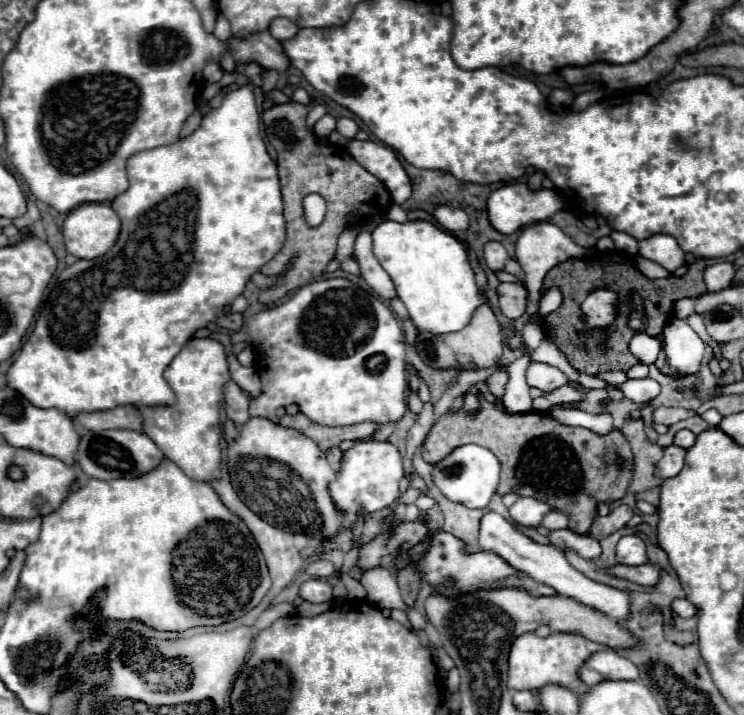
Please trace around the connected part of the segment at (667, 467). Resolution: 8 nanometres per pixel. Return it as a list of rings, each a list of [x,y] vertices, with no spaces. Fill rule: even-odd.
[[[668,446],[664,448],[662,458],[656,462],[656,476],[660,480],[668,480],[680,474],[682,466],[684,466],[684,458],[686,458],[686,450],[680,446]]]

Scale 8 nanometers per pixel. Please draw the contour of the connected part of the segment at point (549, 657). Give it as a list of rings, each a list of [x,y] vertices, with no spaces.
[[[530,632],[522,634],[512,642],[510,662],[508,662],[508,688],[538,690],[548,682],[556,682],[560,686],[568,686],[578,694],[582,694],[584,690],[588,690],[588,686],[584,686],[578,680],[578,668],[594,650],[598,650],[598,646],[578,634],[550,634],[548,638],[538,638],[536,634]]]

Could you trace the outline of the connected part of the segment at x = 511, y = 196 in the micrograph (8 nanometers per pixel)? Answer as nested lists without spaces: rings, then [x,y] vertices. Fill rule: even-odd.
[[[508,184],[508,186],[502,186],[490,194],[490,198],[488,198],[488,220],[498,232],[514,234],[522,226],[548,220],[552,214],[556,214],[564,206],[566,206],[566,202],[558,194],[558,190],[542,188],[538,192],[530,192],[526,184]]]

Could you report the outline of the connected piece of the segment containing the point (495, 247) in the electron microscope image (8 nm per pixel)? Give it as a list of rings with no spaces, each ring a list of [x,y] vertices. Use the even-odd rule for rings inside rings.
[[[486,242],[484,244],[484,260],[488,264],[490,270],[502,270],[504,268],[504,262],[508,260],[508,254],[506,254],[506,248],[500,244],[500,242]]]

